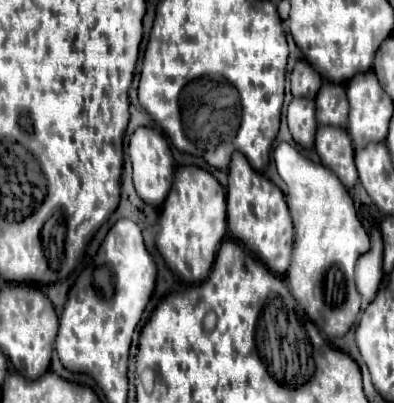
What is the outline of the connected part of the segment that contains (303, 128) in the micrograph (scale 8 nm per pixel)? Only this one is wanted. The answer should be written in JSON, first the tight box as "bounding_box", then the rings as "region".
{"bounding_box":[286,98,318,150],"region":[[[292,98],[286,112],[288,128],[296,144],[310,150],[314,146],[314,134],[318,128],[314,114],[314,100],[310,98]]]}

